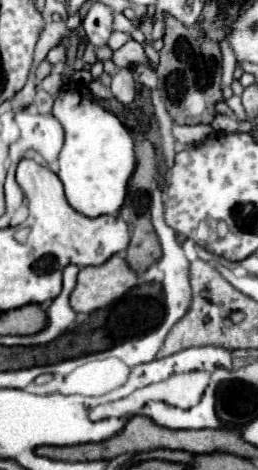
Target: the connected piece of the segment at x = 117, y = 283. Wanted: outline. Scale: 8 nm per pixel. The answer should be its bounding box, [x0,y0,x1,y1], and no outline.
[71,254,139,314]

